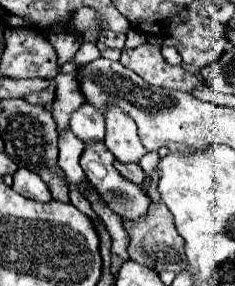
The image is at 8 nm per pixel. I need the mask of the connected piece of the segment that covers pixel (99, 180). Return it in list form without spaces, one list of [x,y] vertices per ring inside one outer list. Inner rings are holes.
[[[96,143],[96,145],[88,145],[88,147],[84,149],[82,159],[80,159],[80,165],[82,165],[82,169],[84,169],[86,179],[90,181],[90,185],[96,187],[96,191],[100,193],[100,197],[106,201],[106,205],[108,205],[116,215],[120,215],[120,217],[126,219],[126,221],[140,221],[142,215],[148,213],[150,197],[142,191],[140,185],[124,179],[124,177],[116,171],[114,161],[116,161],[114,155],[112,155],[104,145]]]

